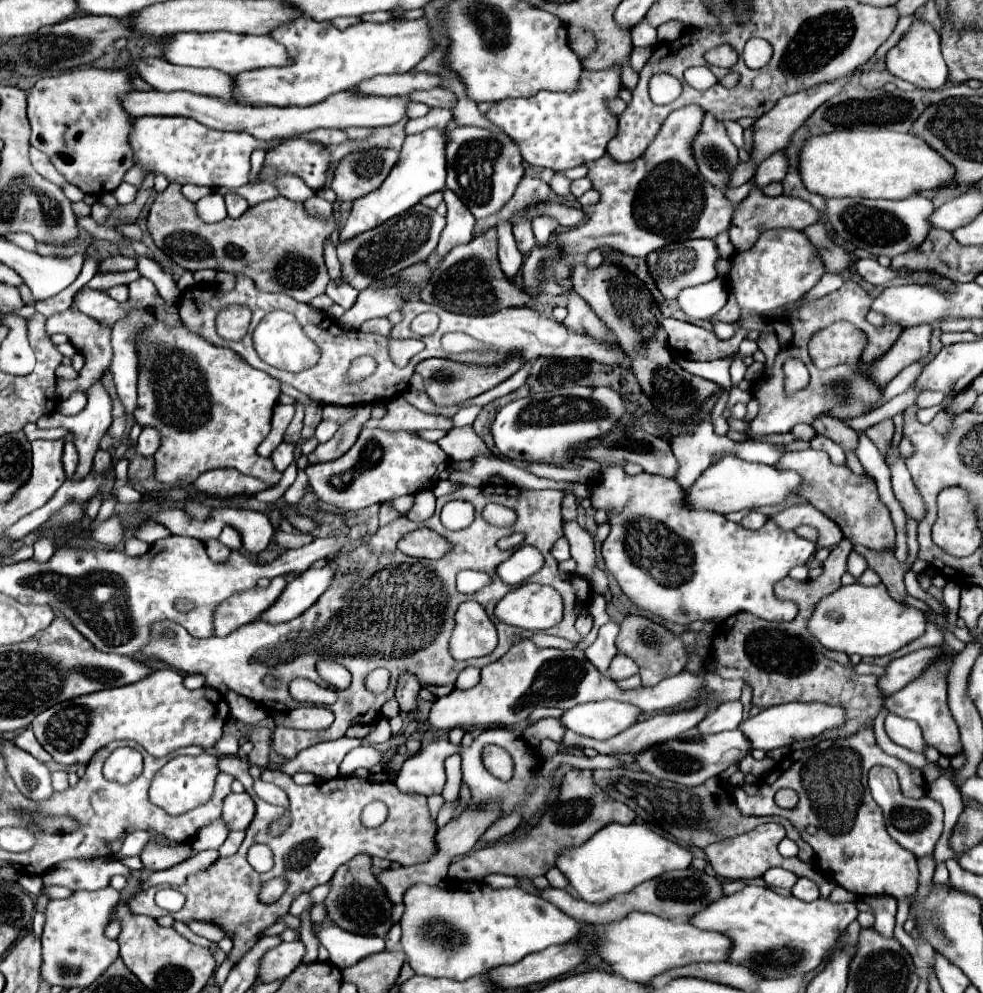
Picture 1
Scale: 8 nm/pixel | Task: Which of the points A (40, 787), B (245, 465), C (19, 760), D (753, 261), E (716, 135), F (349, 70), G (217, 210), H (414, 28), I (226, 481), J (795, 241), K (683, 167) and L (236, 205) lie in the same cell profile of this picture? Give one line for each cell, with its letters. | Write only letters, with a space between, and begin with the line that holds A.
A C
B
D J
E
F H
G
I
K
L

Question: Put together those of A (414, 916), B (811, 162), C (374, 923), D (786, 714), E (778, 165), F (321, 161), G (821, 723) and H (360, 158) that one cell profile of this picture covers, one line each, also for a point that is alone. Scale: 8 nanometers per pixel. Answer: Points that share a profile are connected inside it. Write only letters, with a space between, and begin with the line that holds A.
A
B
C
D G
E
F
H

